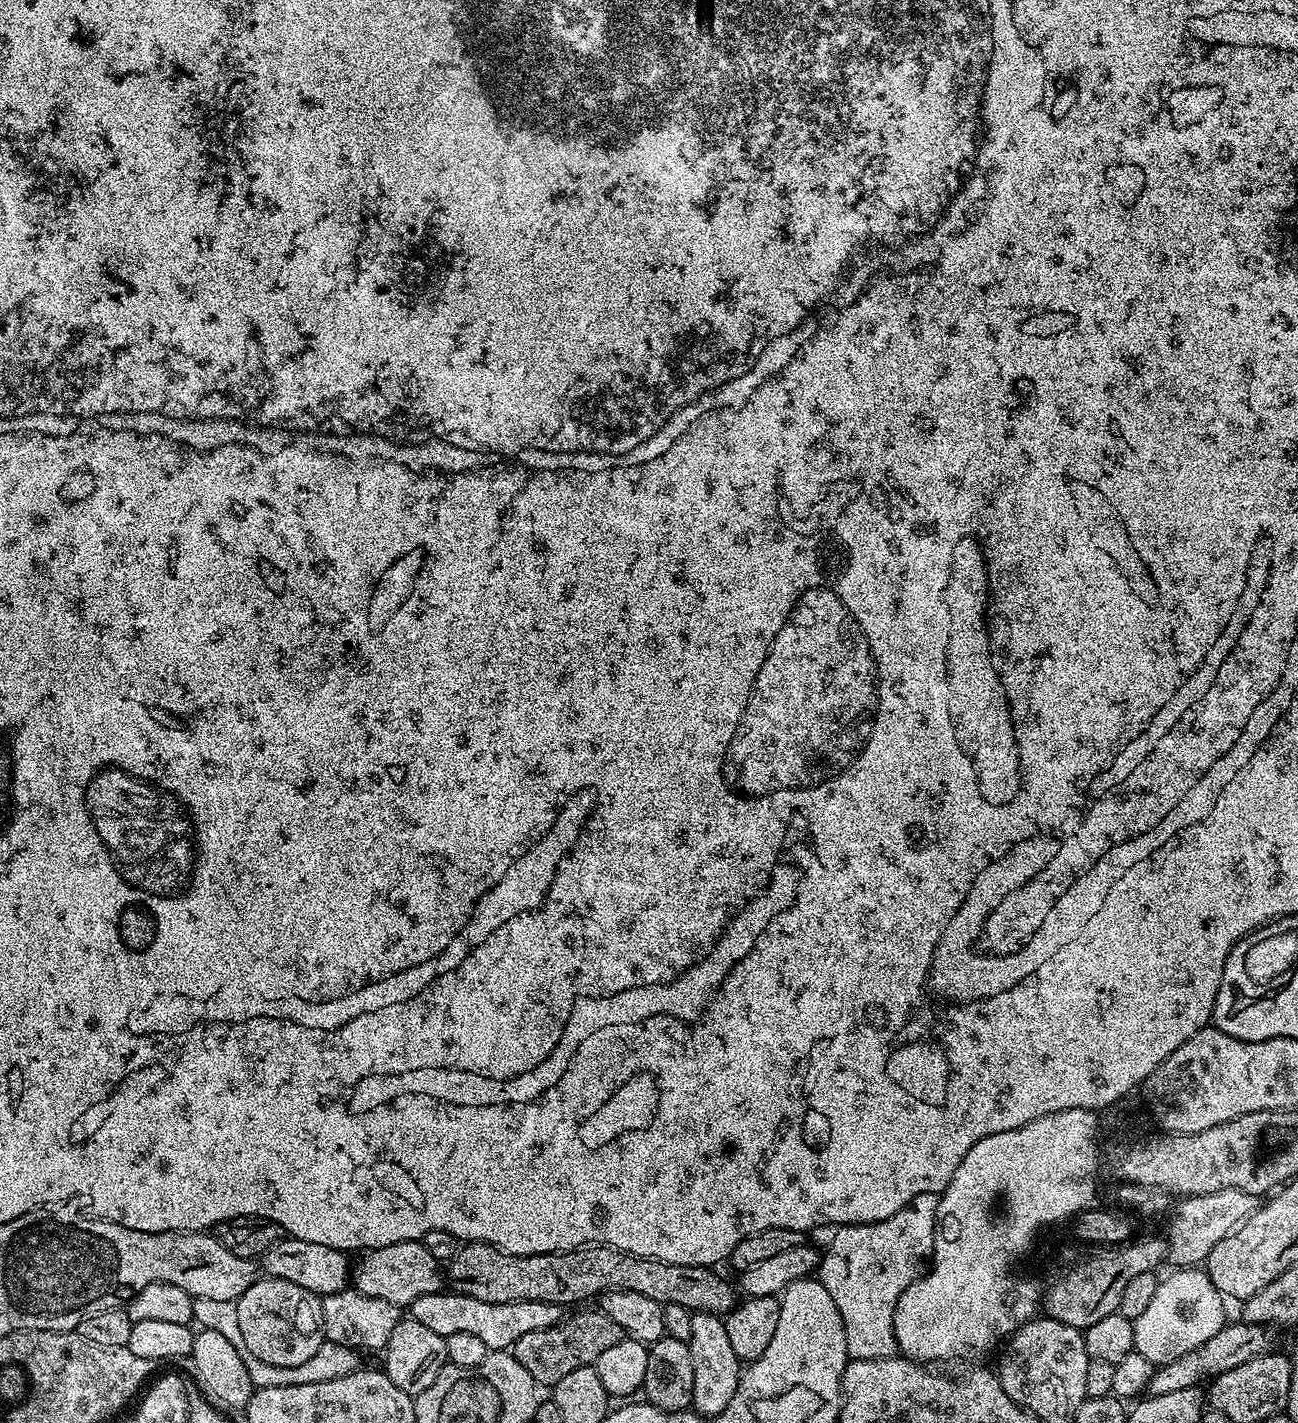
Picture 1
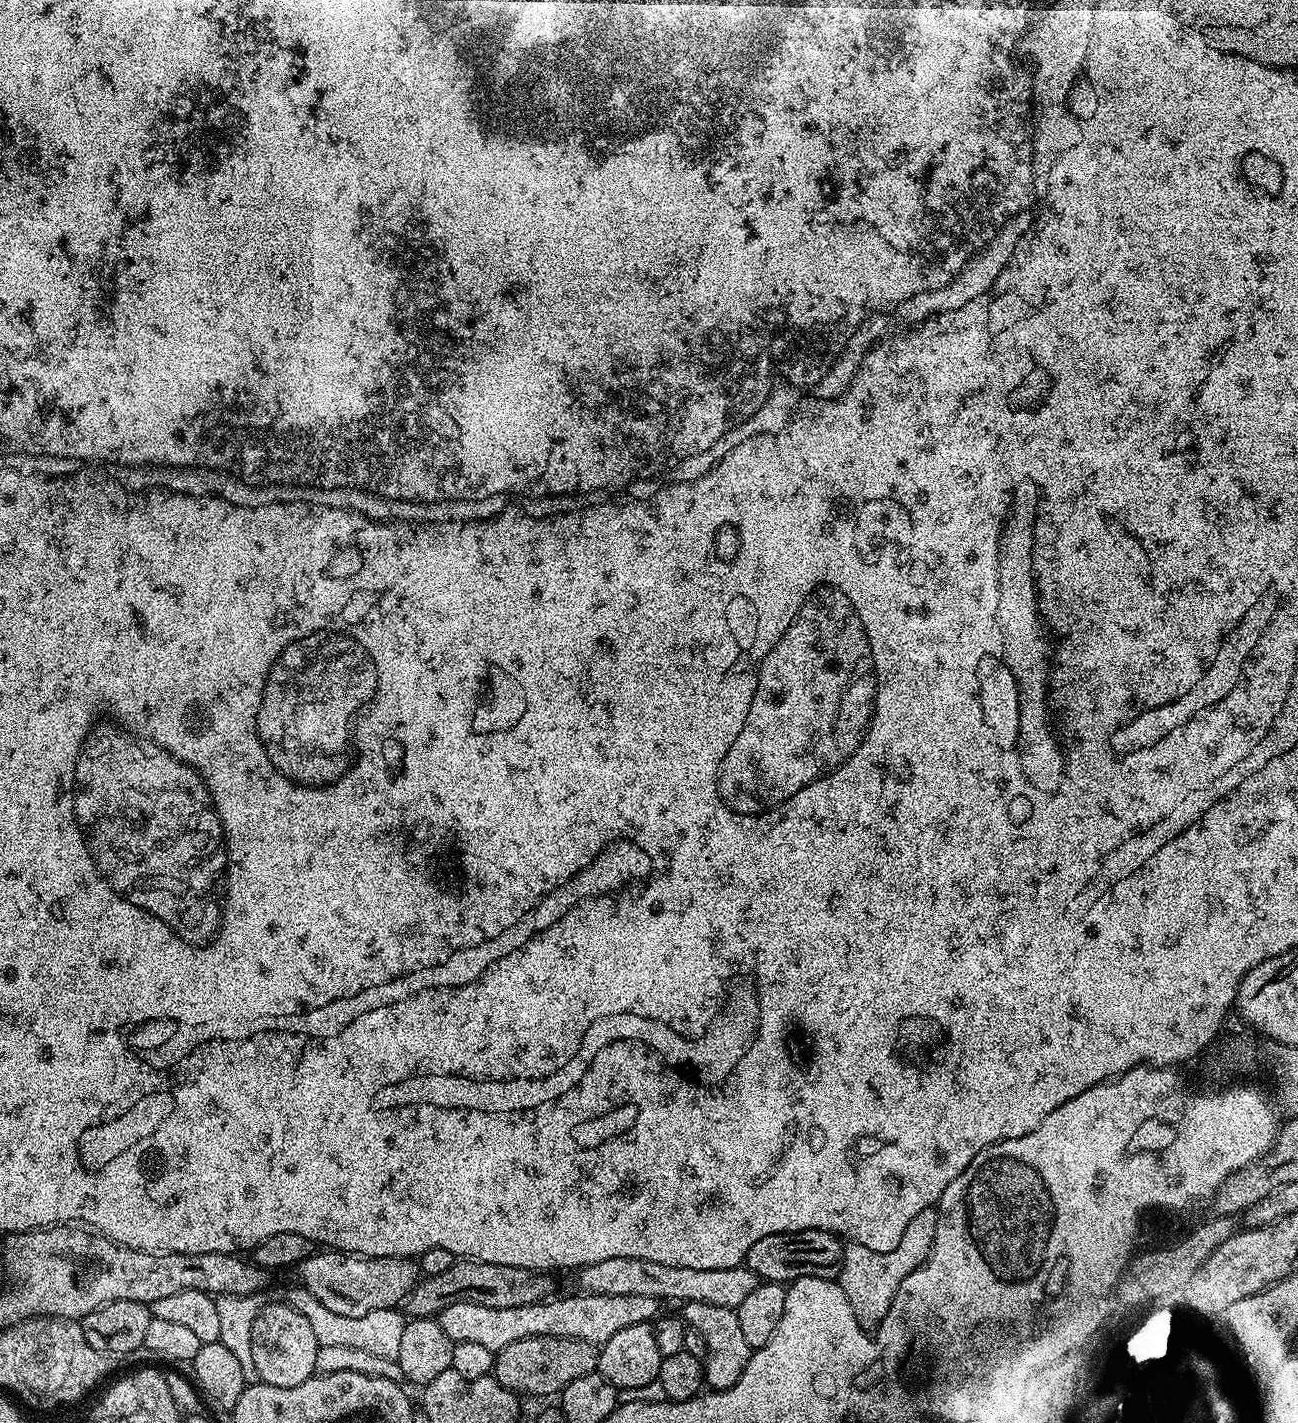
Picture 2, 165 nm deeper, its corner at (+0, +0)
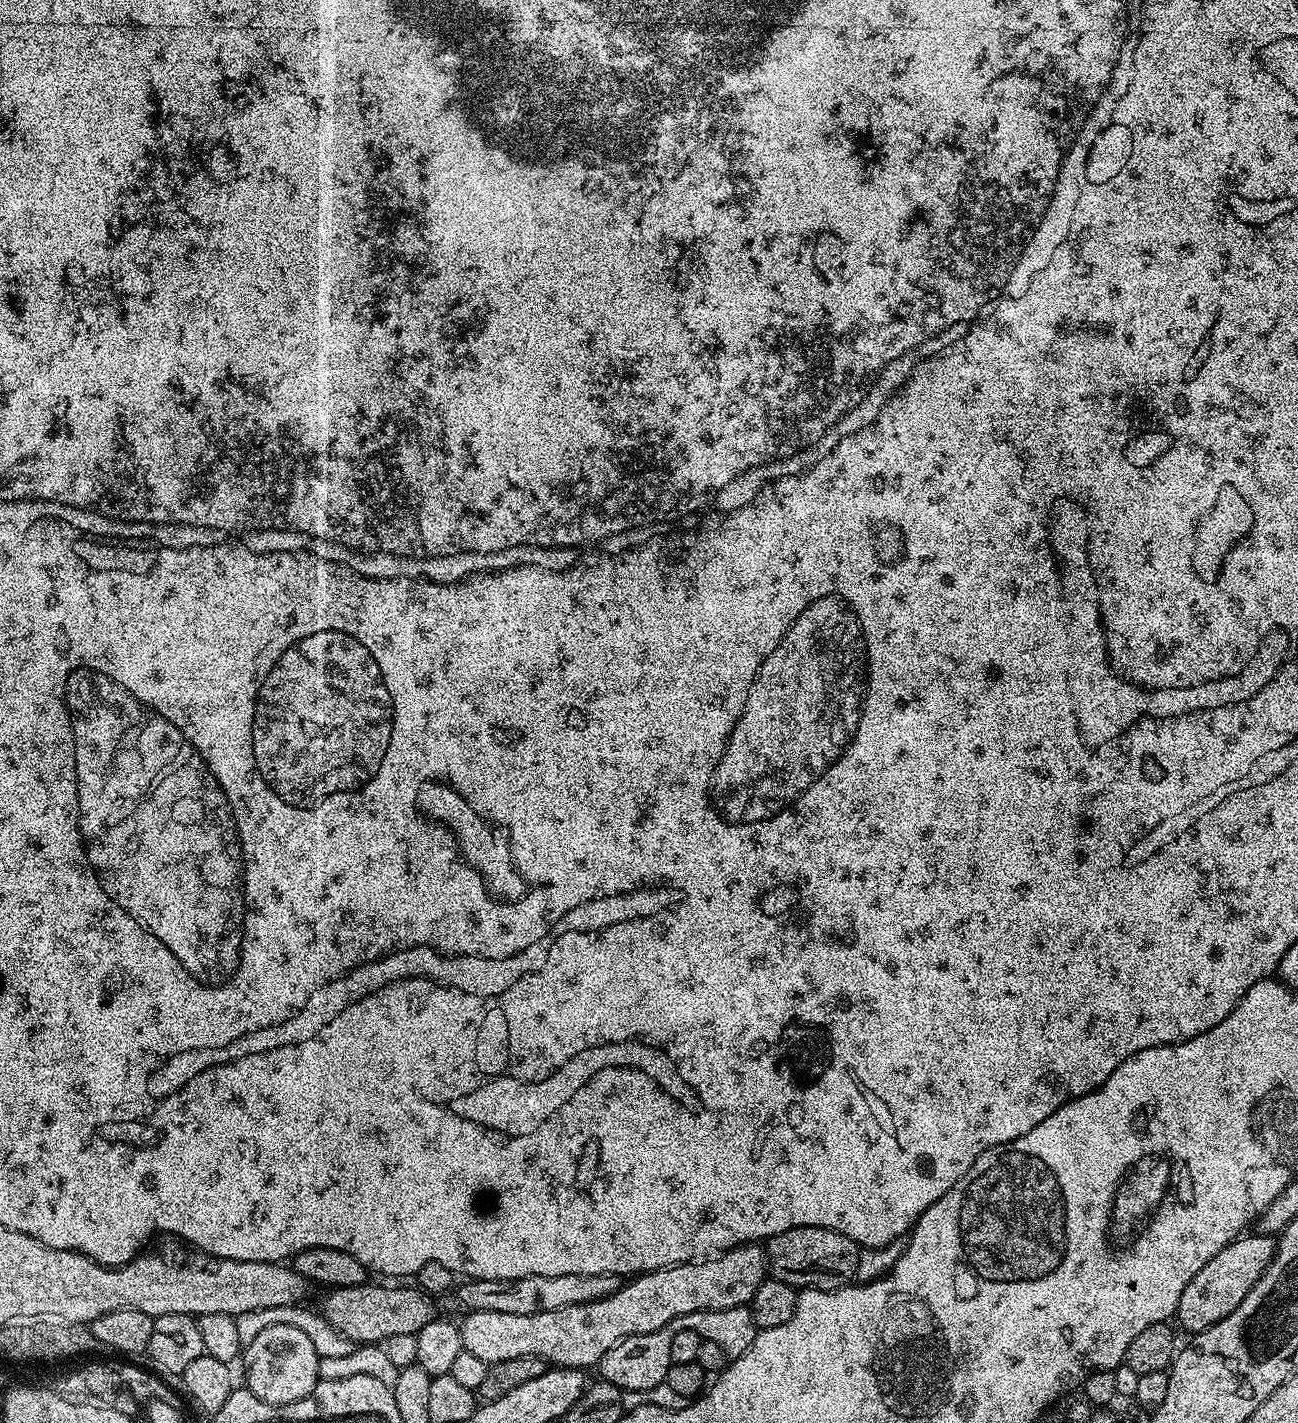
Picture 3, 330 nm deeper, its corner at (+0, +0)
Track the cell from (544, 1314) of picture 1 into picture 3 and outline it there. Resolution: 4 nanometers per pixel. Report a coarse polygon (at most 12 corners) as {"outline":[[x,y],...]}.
{"outline":[[759,1243],[546,1314],[469,1312],[464,1351],[599,1365],[618,1342],[751,1305]]}

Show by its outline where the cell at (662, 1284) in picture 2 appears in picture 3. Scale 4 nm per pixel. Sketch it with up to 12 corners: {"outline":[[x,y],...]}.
{"outline":[[610,1274],[469,1279],[465,1313],[546,1314],[617,1292]]}

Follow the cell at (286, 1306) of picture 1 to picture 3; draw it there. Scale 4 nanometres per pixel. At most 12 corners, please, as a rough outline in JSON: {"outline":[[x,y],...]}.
{"outline":[[266,1326],[243,1349],[262,1402],[306,1398],[320,1356],[298,1326]]}

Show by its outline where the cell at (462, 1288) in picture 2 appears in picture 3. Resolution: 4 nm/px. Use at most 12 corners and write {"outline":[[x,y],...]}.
{"outline":[[415,1286],[333,1288],[322,1315],[353,1345],[415,1337],[437,1301]]}

